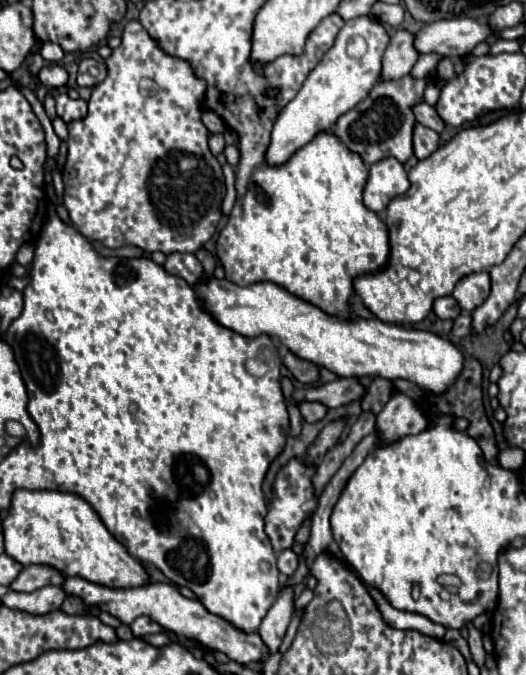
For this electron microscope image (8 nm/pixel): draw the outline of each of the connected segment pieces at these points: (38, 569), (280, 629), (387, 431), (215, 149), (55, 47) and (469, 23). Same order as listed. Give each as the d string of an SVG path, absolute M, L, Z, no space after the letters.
M29 565L29 567L23 567L19 577L13 581L11 589L29 593L29 591L41 589L41 587L45 587L49 583L63 585L65 575L61 571L57 571L55 567L49 567L49 565Z
M285 585L281 587L275 605L269 609L257 631L263 637L265 645L271 649L271 653L279 649L293 611L295 611L295 589L291 585Z
M395 391L383 411L377 415L377 433L381 443L395 441L395 437L405 437L411 433L419 433L427 427L427 417L421 409L401 391Z
M221 133L213 134L209 137L209 149L214 156L218 156L223 152L226 145L224 136Z
M49 41L42 43L39 53L45 60L51 63L61 61L65 55L65 52L58 44Z
M443 19L429 23L423 31L417 33L415 47L419 53L441 53L445 57L463 57L469 55L475 45L485 41L491 35L487 23L477 23L475 19Z

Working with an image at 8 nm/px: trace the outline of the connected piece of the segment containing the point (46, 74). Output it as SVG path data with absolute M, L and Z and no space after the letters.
M47 65L41 69L39 79L47 89L59 89L67 85L67 71L61 65Z

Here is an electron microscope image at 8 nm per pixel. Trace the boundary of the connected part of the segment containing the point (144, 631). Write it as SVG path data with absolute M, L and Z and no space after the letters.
M137 617L131 623L131 629L133 629L135 637L143 637L149 633L165 633L165 629L159 623L155 623L151 617Z

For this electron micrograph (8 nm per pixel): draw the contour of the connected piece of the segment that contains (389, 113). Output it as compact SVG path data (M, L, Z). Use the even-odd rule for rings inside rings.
M435 69L421 79L405 75L397 81L379 81L371 89L369 93L371 97L363 99L355 109L347 111L337 119L335 135L351 151L359 153L367 165L385 157L395 157L397 161L405 163L413 155L413 141L411 141L415 127L413 107L423 101L423 91L431 81L435 81Z

